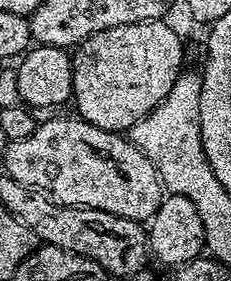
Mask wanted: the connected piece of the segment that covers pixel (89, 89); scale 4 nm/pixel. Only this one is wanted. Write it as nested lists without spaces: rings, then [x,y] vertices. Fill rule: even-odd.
[[[165,20],[145,21],[144,23],[136,23],[135,25],[125,25],[124,27],[108,27],[108,31],[100,31],[96,35],[92,35],[88,40],[77,46],[72,53],[72,62],[74,64],[74,91],[72,94],[73,104],[78,104],[76,109],[77,116],[83,121],[92,123],[101,129],[109,129],[111,131],[129,131],[137,121],[144,119],[150,112],[156,108],[162,100],[168,95],[168,91],[172,91],[172,87],[176,83],[178,74],[183,72],[182,65],[182,41],[178,38],[178,33],[174,29],[166,26]]]

